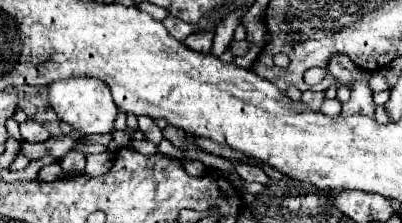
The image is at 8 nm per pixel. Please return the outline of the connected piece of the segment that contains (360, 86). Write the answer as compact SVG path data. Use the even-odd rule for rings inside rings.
M355 80L351 84L351 98L343 104L345 116L355 114L355 112L361 112L367 116L373 116L373 112L375 112L375 102L373 102L371 88L369 88L367 80Z

